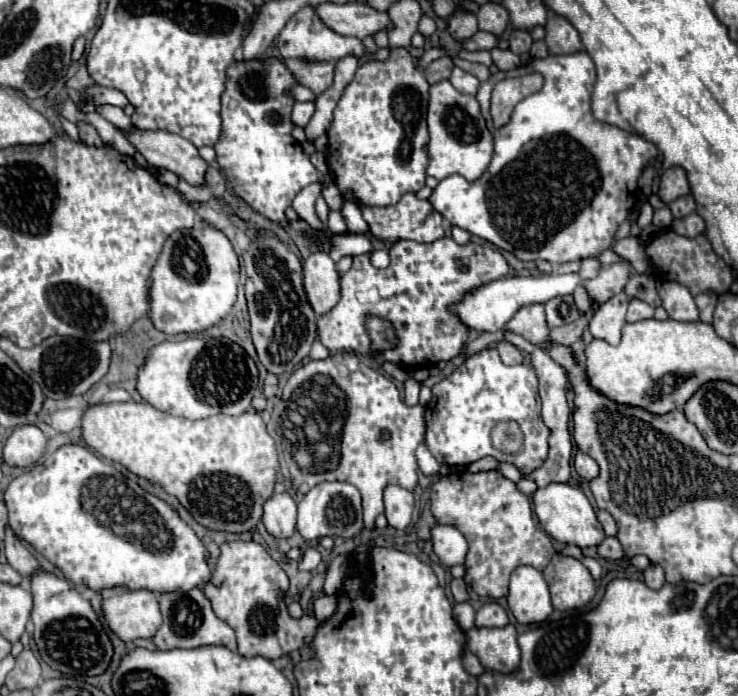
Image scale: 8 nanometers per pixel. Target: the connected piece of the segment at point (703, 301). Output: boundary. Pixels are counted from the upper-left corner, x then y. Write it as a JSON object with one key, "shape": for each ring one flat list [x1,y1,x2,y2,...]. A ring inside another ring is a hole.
{"shape":[[701,293,695,297,695,305,699,309,699,319,703,323,711,323,713,321,713,309,717,303,717,295,715,293]]}

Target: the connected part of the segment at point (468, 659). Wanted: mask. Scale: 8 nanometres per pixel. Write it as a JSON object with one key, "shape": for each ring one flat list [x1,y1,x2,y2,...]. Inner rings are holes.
{"shape":[[465,651,463,653,463,665,465,665,465,671,467,673,471,673,471,675,481,675,485,669,481,667,481,663,479,663,479,659,473,655,473,653,469,653,469,651]]}

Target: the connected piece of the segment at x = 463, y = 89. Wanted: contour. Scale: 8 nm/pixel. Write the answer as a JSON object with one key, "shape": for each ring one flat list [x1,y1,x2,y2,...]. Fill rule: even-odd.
{"shape":[[455,67,453,73,451,73,451,83,453,87,459,91,459,93,465,93,465,95,475,95,477,89,479,89,479,79,471,73,465,73,463,69]]}

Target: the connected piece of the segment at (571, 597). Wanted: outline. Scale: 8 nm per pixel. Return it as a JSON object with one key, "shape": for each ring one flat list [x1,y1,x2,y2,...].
{"shape":[[555,553,543,569,543,577,551,591,551,603,559,611,579,609,595,595,595,581,589,569,573,557]]}

